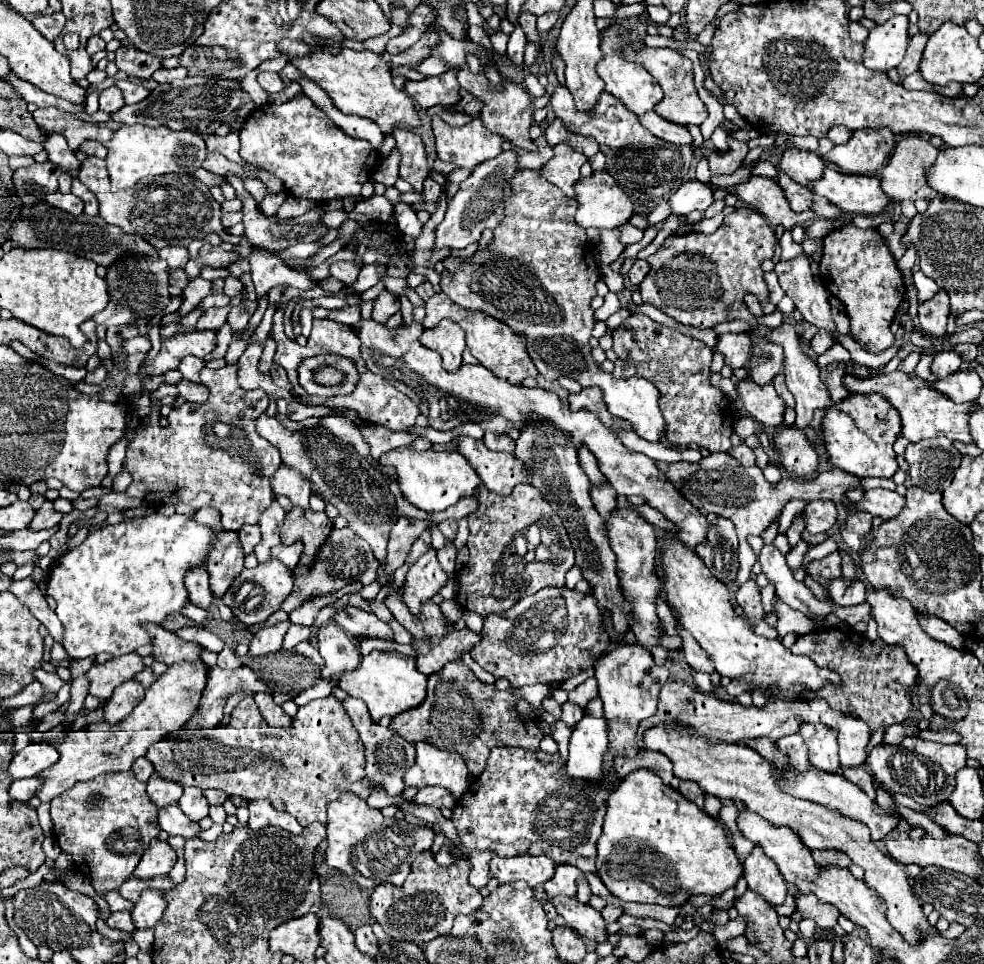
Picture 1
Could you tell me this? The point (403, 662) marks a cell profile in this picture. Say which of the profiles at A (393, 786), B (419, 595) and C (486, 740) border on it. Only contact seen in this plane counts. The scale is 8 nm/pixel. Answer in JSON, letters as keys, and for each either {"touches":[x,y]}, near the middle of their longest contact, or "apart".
{"A":{"touches":[366,706]},"B":"apart","C":{"touches":[417,704]}}

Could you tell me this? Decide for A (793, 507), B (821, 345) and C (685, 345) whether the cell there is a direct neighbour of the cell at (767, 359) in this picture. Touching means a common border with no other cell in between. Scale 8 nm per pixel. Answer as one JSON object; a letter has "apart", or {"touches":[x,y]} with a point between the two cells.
{"A":"apart","B":"apart","C":"apart"}

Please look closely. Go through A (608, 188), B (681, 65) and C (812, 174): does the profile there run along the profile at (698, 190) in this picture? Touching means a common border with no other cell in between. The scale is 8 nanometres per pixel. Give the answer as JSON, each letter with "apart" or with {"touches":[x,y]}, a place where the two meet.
{"A":"apart","B":"apart","C":"apart"}

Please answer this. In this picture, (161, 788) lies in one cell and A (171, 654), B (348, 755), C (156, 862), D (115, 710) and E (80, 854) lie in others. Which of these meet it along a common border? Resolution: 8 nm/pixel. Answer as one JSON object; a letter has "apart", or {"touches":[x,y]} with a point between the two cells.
{"A":"apart","B":{"touches":[169,780]},"C":"apart","D":"apart","E":{"touches":[150,798]}}

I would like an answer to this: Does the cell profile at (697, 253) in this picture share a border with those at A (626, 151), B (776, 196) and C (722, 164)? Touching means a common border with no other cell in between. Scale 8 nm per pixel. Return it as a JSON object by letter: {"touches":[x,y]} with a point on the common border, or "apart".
{"A":"apart","B":{"touches":[759,212]},"C":"apart"}

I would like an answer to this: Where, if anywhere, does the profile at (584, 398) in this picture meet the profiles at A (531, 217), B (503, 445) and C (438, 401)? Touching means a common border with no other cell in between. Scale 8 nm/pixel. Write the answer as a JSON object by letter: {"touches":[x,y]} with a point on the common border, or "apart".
{"A":{"touches":[607,406]},"B":"apart","C":{"touches":[590,412]}}

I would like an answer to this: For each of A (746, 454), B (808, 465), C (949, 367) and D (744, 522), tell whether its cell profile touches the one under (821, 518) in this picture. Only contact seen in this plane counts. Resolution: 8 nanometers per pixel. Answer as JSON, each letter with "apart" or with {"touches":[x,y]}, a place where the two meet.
{"A":"apart","B":"apart","C":"apart","D":{"touches":[822,498]}}

